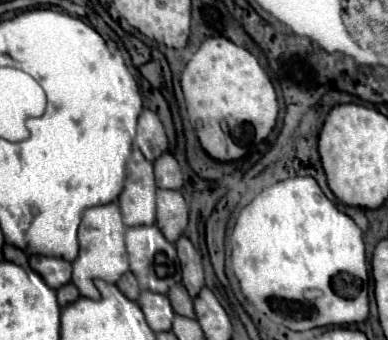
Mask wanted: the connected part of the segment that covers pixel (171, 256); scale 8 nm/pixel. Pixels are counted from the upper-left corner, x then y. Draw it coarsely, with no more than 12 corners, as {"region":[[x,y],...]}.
{"region":[[157,226],[127,228],[139,286],[167,294],[179,282],[177,252]]}

